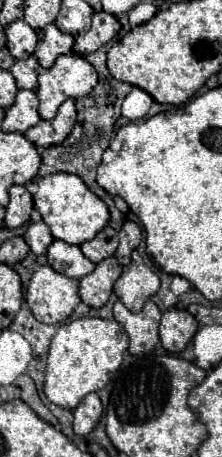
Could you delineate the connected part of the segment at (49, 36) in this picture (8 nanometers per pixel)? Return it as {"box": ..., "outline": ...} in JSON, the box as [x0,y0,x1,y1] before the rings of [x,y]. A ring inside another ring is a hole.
{"box":[36,23,74,69],"outline":[[[50,23],[48,27],[38,31],[38,47],[36,47],[36,59],[38,63],[48,69],[52,67],[52,63],[66,53],[72,53],[72,45],[74,45],[74,37],[60,31],[54,23]]]}

